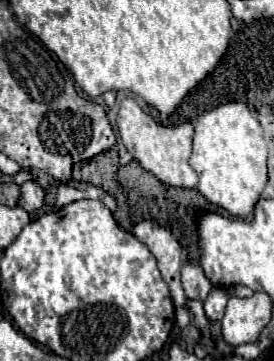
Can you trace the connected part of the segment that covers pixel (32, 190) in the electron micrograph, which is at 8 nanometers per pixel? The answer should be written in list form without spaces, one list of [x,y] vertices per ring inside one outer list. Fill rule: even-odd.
[[[25,182],[20,188],[21,194],[17,206],[21,206],[23,210],[27,210],[29,214],[31,214],[33,210],[42,208],[44,205],[45,192],[36,182]]]

